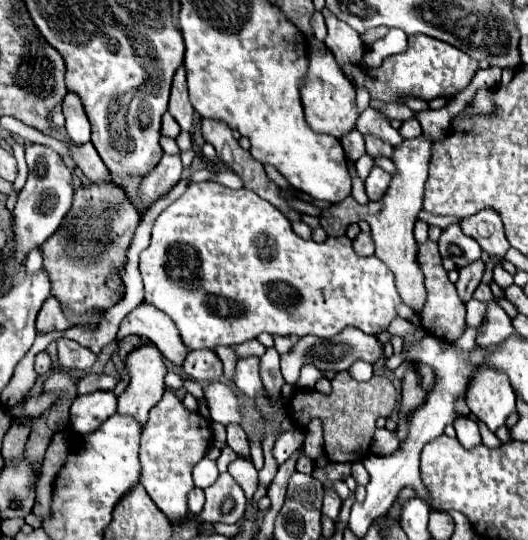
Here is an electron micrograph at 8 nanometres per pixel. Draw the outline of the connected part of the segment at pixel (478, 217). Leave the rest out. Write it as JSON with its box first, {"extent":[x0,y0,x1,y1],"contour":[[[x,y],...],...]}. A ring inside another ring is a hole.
{"extent":[459,208,509,260],"contour":[[[485,208],[485,210],[465,218],[459,226],[463,228],[463,232],[467,236],[477,240],[485,252],[503,260],[505,252],[509,250],[509,242],[503,232],[503,222],[499,220],[499,214],[493,208]]]}

